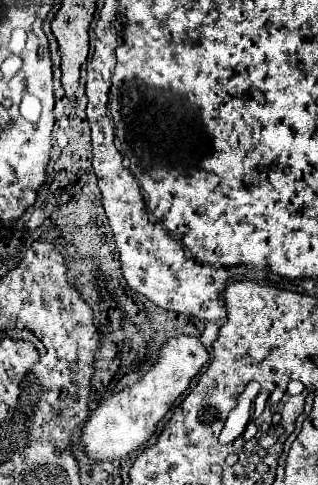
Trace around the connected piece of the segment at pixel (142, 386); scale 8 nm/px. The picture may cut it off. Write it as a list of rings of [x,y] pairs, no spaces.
[[[182,335],[170,339],[162,347],[154,367],[142,379],[138,379],[132,387],[126,387],[124,391],[100,401],[98,409],[90,415],[88,425],[84,425],[82,429],[84,451],[98,461],[106,461],[106,459],[124,457],[130,451],[138,449],[142,443],[150,439],[158,421],[168,413],[176,397],[186,391],[190,379],[198,375],[200,367],[206,361],[208,361],[208,353],[196,337]]]

